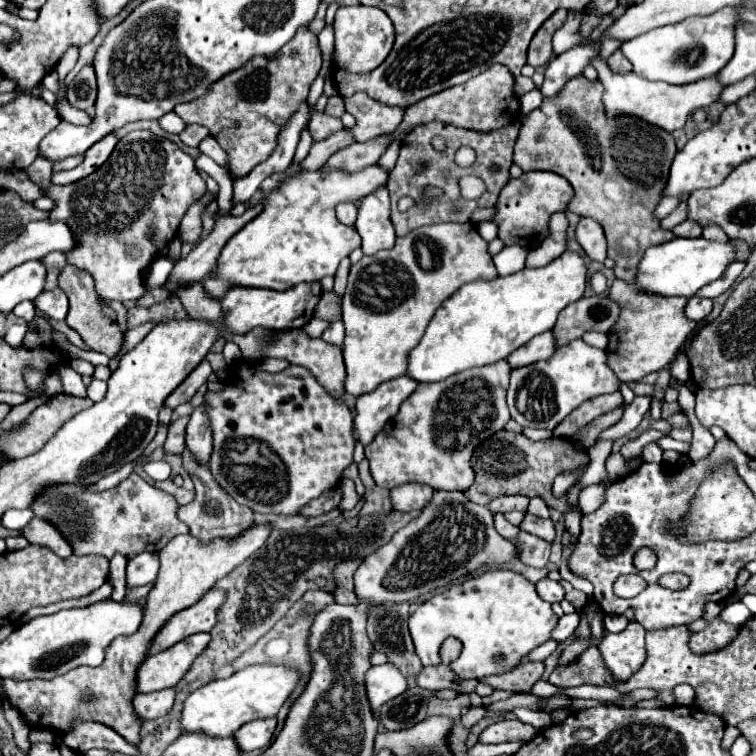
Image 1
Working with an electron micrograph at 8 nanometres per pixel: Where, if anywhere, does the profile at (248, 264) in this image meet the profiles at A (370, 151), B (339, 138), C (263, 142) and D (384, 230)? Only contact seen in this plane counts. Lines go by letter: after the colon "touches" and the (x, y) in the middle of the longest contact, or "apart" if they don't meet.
A: touches (361, 167)
B: touches (310, 171)
C: apart
D: touches (359, 235)

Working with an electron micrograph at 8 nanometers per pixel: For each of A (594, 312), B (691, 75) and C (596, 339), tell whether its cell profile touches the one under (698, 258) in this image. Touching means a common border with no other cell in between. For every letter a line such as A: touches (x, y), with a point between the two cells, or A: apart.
A: apart
B: apart
C: apart

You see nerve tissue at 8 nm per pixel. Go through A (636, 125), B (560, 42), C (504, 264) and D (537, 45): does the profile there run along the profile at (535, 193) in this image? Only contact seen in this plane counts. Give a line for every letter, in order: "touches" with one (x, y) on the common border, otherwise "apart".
A: touches (561, 176)
B: apart
C: touches (518, 245)
D: apart

